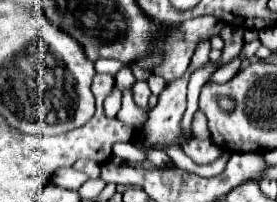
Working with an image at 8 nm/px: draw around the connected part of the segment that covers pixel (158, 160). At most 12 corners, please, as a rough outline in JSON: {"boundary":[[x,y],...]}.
{"boundary":[[148,150],[147,159],[156,168],[173,166],[163,151]]}

